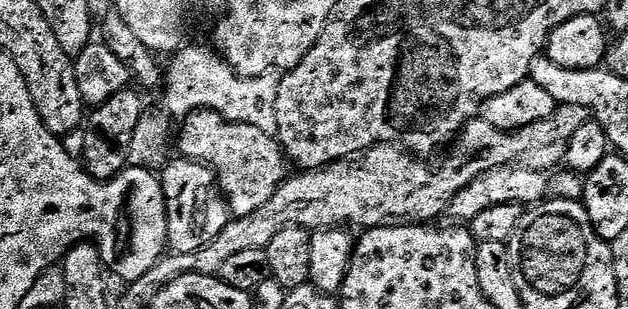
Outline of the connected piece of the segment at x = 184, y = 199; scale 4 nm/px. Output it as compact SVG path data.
M177 159L177 162L171 163L166 164L162 168L163 173L160 172L159 175L164 196L169 198L169 205L165 209L165 229L167 230L165 243L174 254L180 255L195 252L197 249L201 249L201 245L213 241L213 237L229 222L229 212L226 202L215 186L210 168L184 159Z

